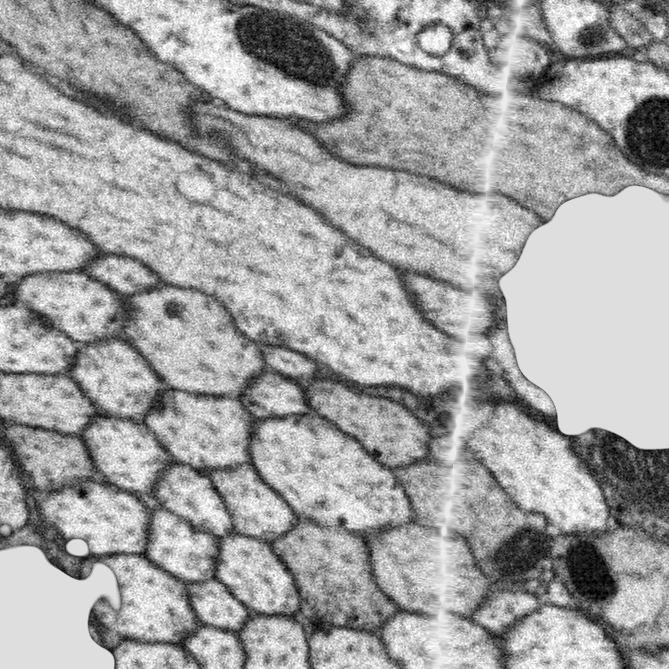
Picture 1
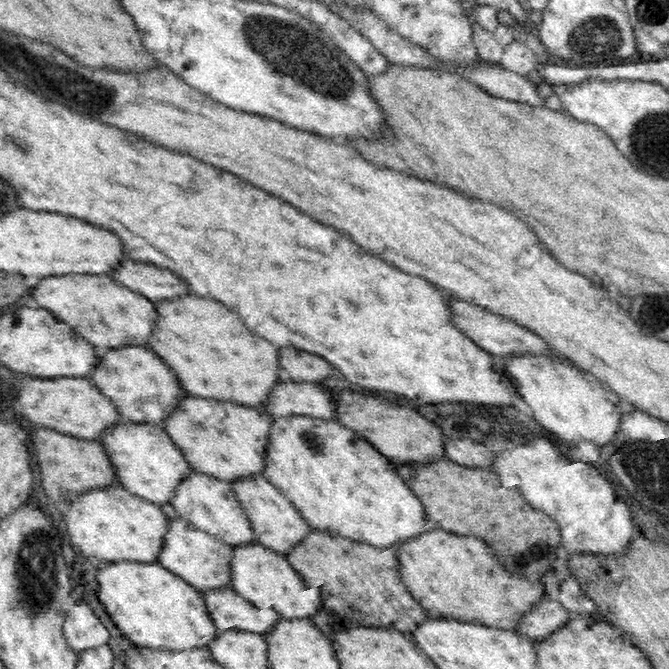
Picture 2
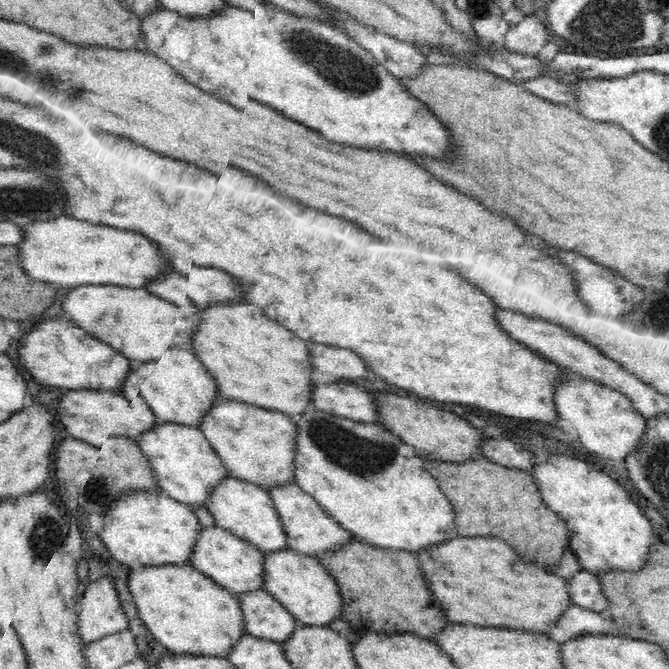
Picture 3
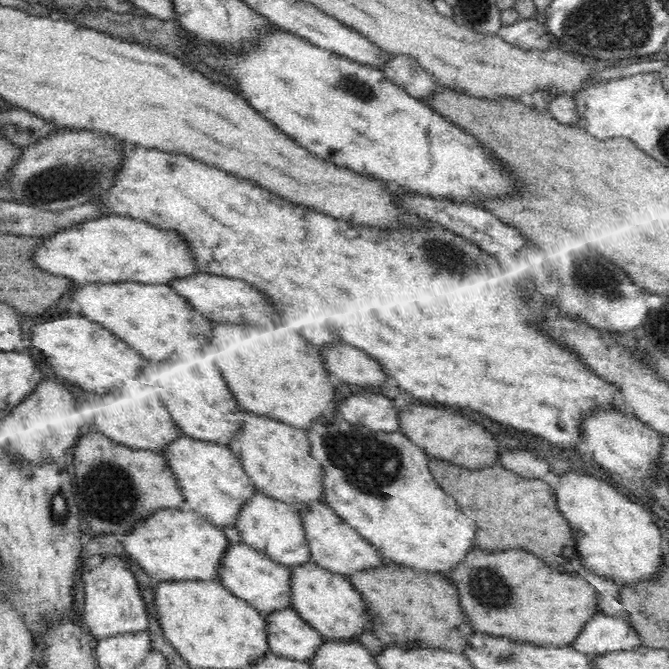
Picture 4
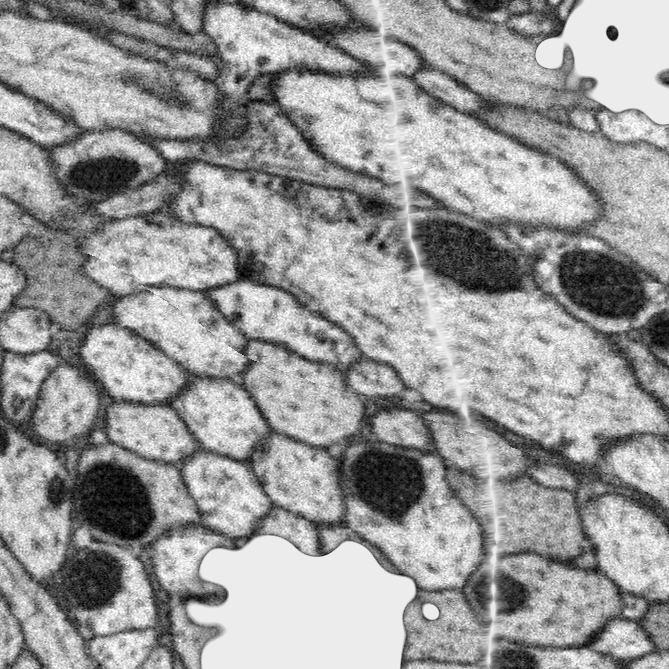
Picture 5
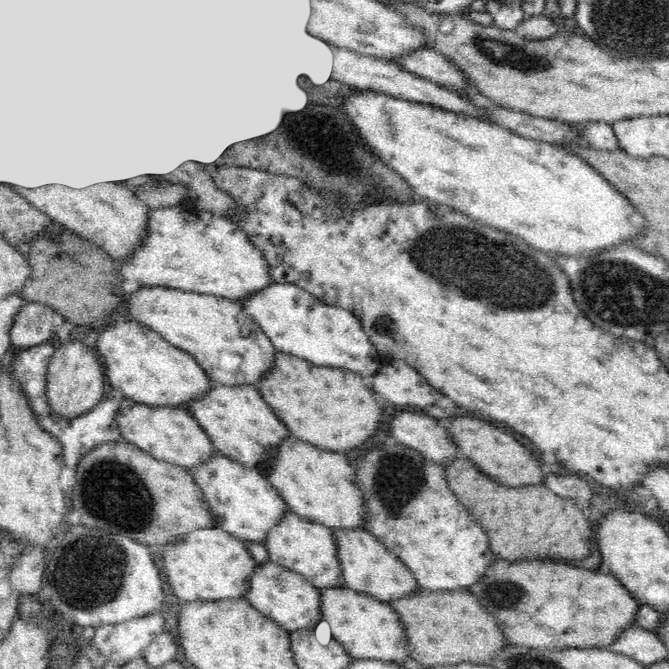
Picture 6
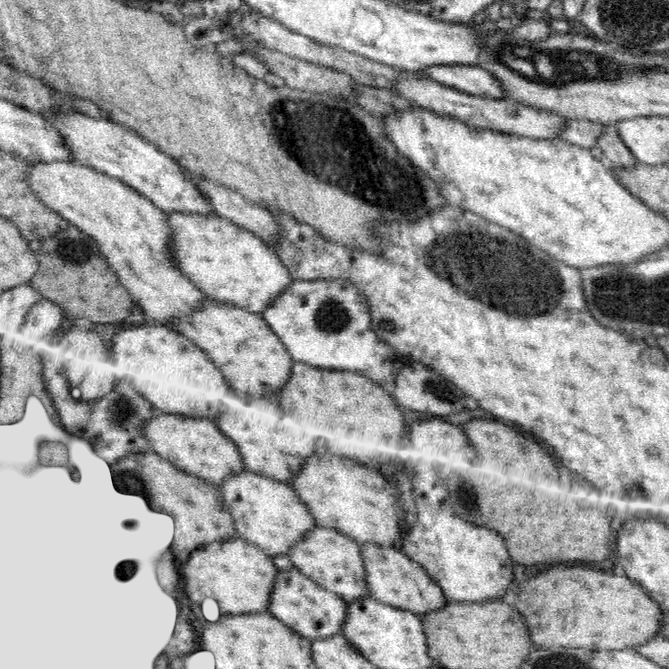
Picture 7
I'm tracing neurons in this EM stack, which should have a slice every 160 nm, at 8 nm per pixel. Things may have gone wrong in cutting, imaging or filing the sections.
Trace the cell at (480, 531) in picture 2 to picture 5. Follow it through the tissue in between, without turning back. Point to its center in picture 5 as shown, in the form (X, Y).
(522, 518)

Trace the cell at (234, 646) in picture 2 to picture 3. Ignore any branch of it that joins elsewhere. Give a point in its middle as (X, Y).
(266, 663)

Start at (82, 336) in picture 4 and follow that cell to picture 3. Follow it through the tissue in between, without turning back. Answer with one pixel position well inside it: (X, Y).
(58, 353)

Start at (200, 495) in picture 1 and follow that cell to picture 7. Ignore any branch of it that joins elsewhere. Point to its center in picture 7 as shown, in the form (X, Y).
(337, 563)

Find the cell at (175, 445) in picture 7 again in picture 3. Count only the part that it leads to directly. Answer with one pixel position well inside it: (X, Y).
(105, 419)

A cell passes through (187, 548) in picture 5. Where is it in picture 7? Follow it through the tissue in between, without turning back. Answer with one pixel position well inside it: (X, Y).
(235, 578)

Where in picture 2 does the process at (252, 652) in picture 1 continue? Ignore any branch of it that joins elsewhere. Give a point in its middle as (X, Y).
(299, 653)

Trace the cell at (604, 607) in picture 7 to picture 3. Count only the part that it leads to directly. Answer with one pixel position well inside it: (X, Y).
(480, 582)

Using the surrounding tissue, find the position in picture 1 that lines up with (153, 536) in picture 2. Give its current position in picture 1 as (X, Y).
(159, 539)

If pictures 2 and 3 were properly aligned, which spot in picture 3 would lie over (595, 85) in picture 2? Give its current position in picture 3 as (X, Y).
(600, 75)

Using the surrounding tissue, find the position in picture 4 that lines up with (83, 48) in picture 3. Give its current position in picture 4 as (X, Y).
(78, 42)

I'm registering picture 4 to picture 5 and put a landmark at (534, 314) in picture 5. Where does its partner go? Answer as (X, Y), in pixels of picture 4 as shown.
(540, 315)

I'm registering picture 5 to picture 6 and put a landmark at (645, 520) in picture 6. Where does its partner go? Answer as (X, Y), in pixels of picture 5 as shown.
(651, 519)

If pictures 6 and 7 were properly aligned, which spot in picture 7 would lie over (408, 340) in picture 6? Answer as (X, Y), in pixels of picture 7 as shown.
(404, 339)

